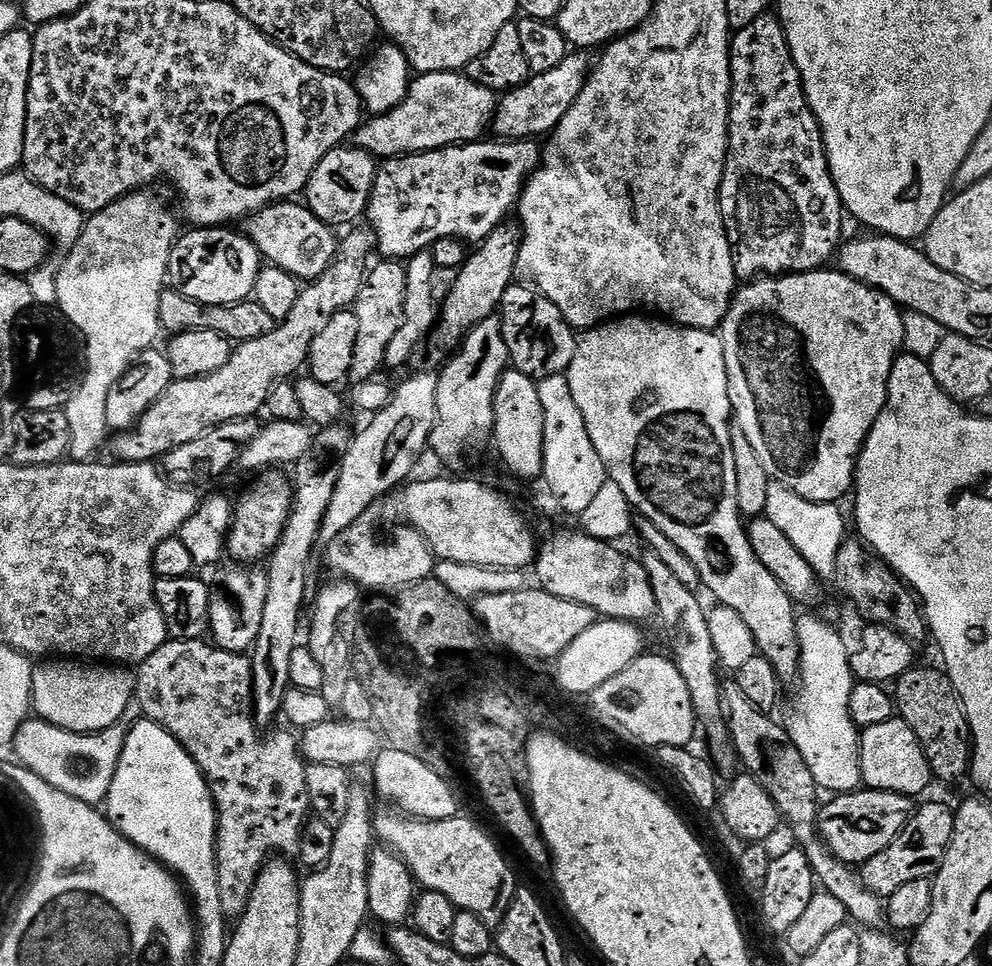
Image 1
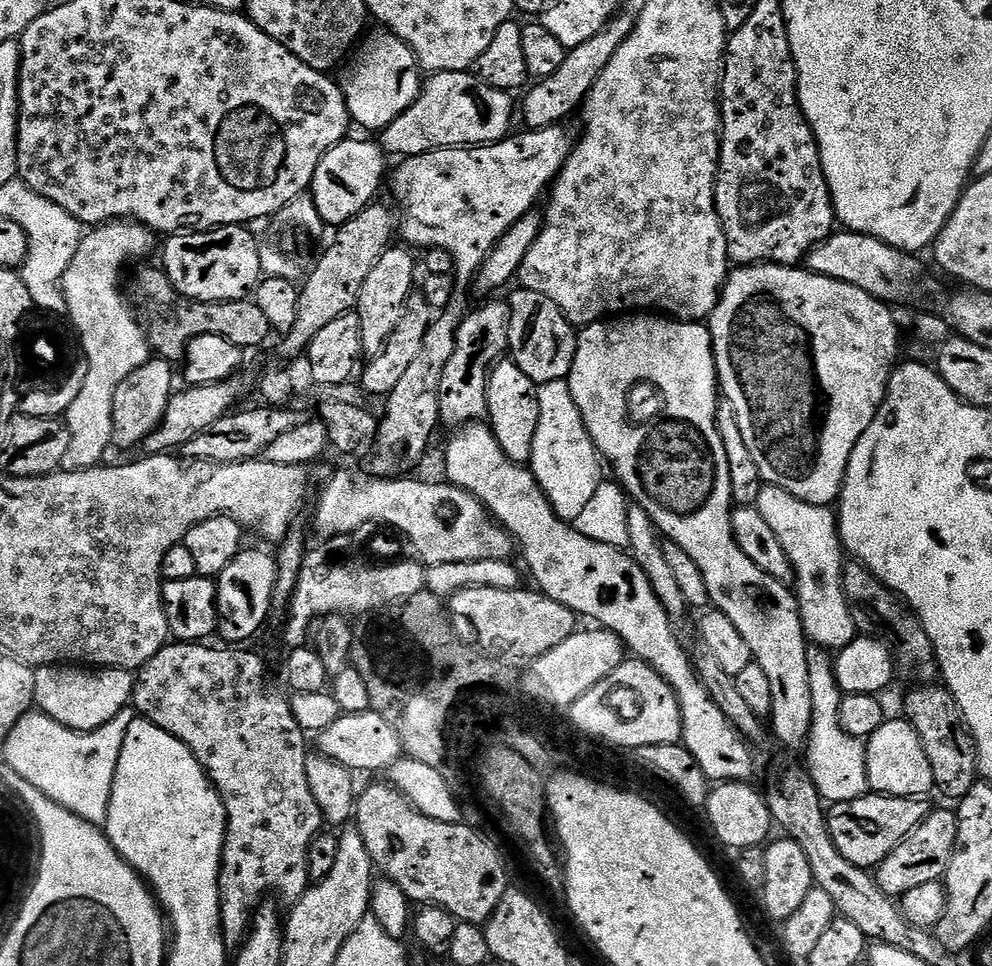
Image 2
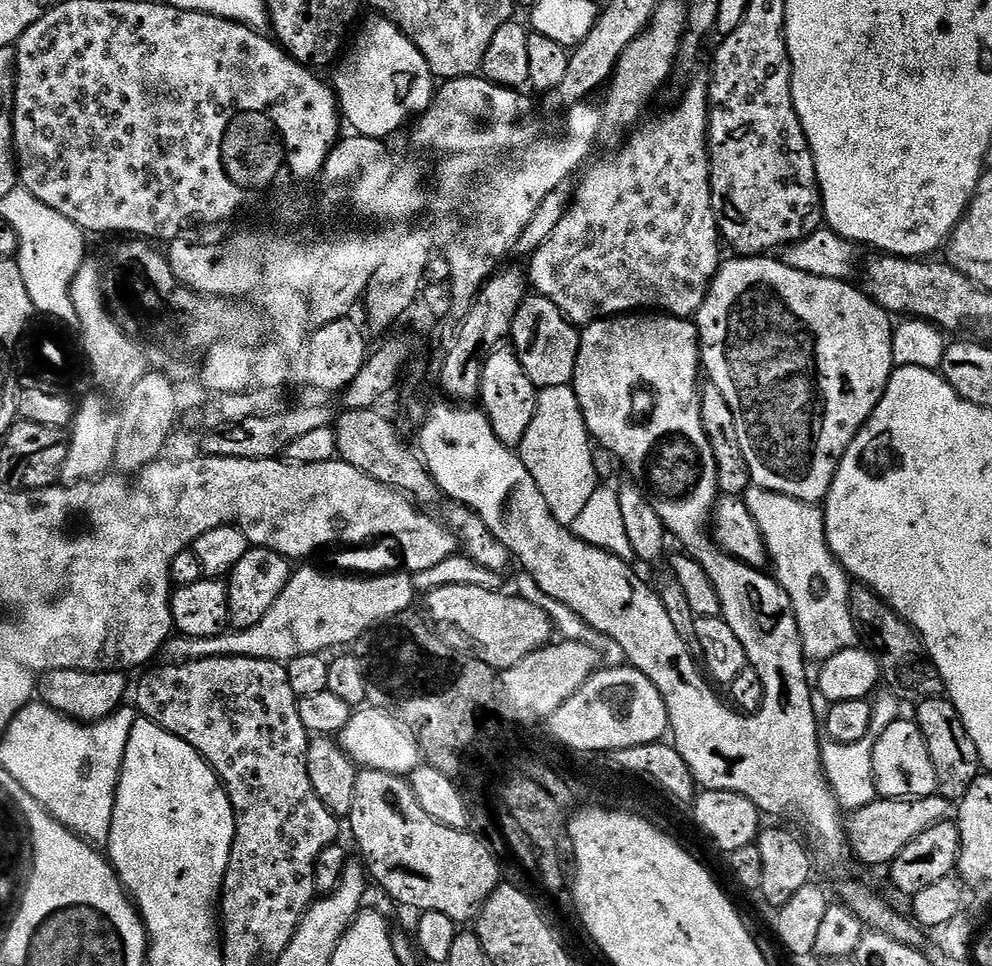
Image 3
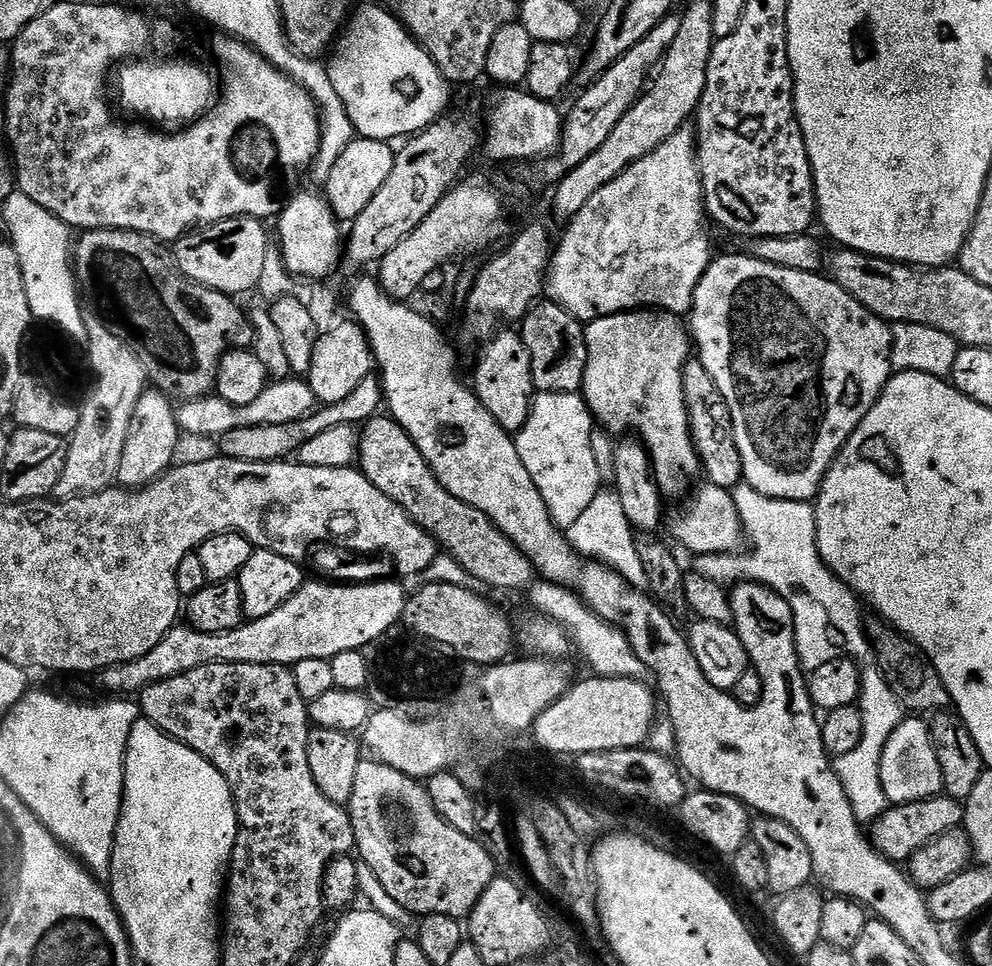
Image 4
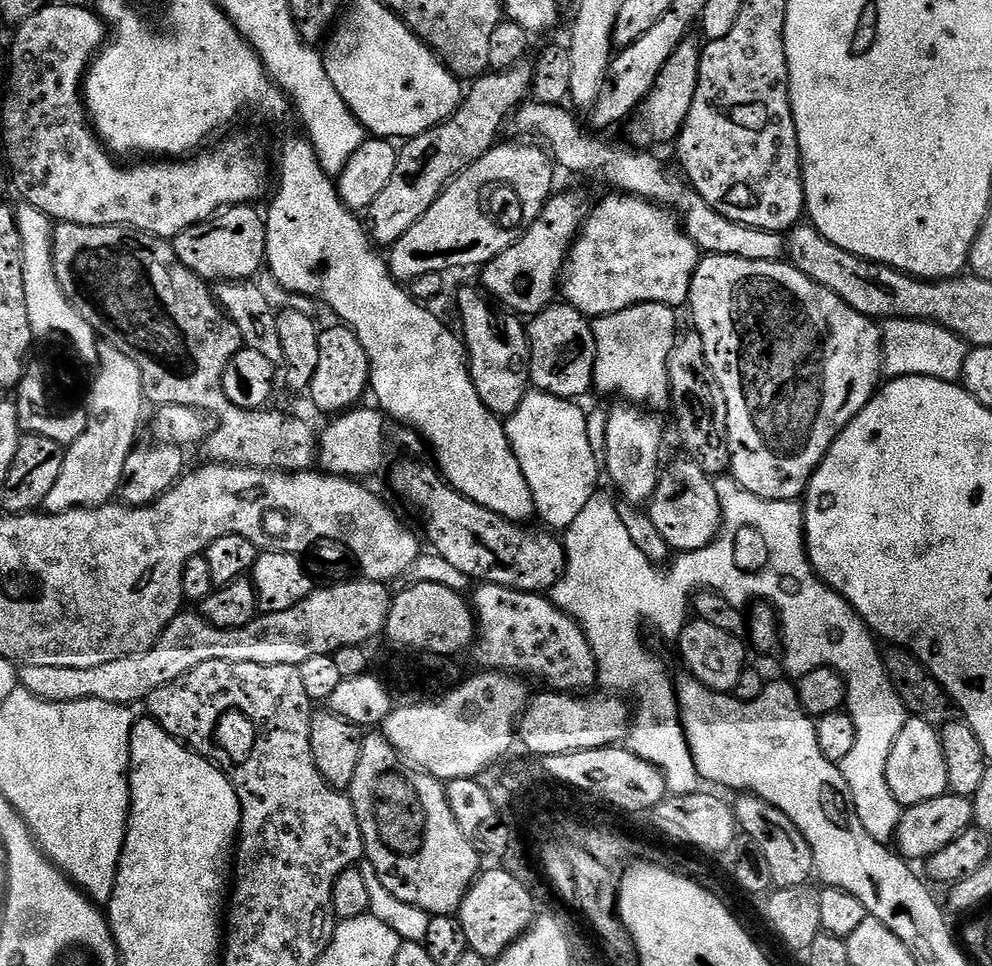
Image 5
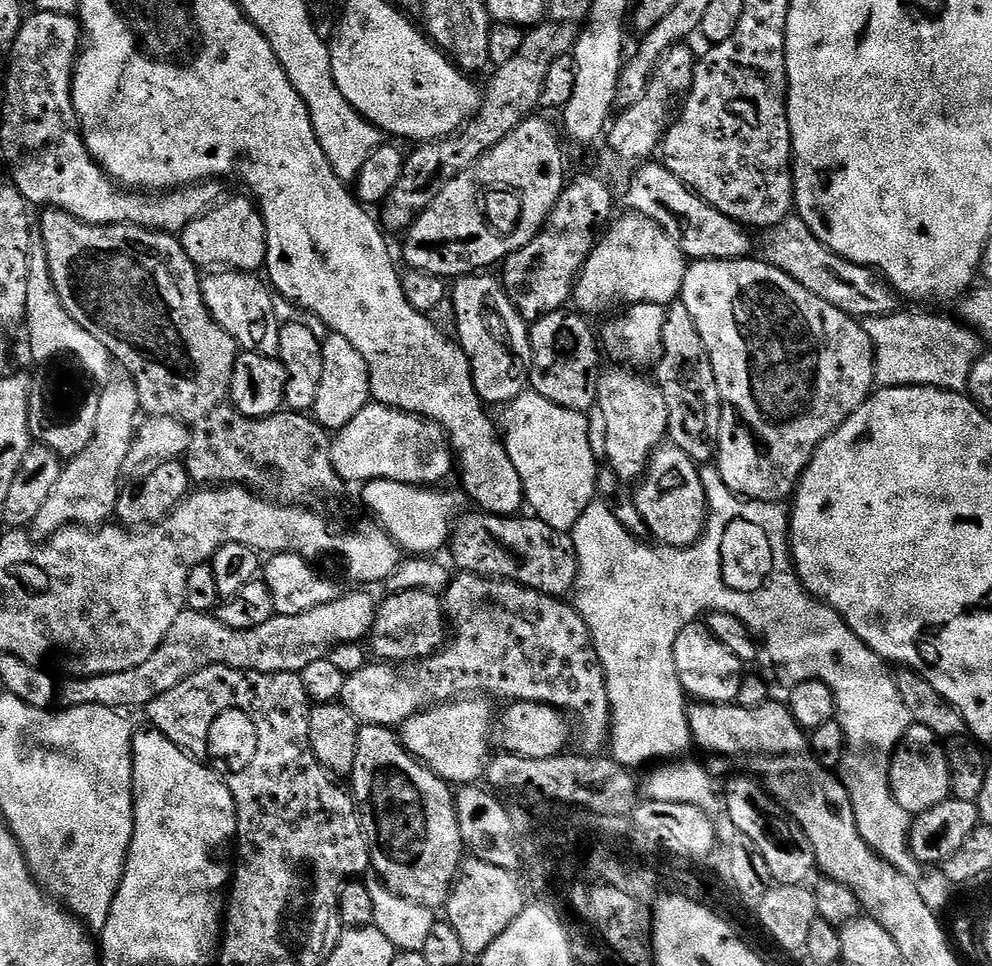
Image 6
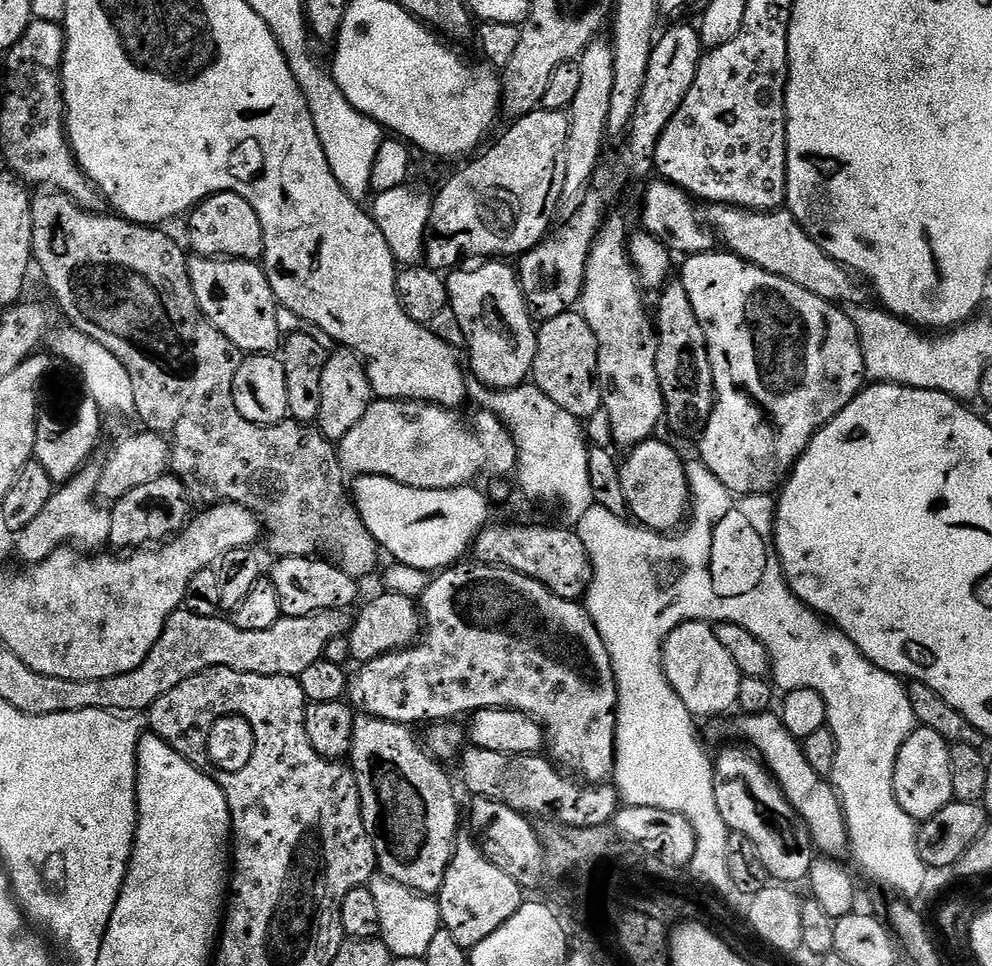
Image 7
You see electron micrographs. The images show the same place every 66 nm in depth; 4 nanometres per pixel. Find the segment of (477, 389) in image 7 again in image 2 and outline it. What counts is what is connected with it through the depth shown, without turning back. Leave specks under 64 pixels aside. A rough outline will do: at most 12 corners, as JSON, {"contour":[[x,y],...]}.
{"contour":[[567,381],[539,385],[530,471],[562,522],[602,465]]}

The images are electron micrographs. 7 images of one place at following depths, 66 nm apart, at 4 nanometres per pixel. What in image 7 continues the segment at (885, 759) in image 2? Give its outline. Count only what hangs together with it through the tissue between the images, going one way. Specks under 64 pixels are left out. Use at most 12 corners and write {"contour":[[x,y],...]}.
{"contour":[[917,727],[894,762],[894,798],[910,818],[952,803],[949,742]]}

